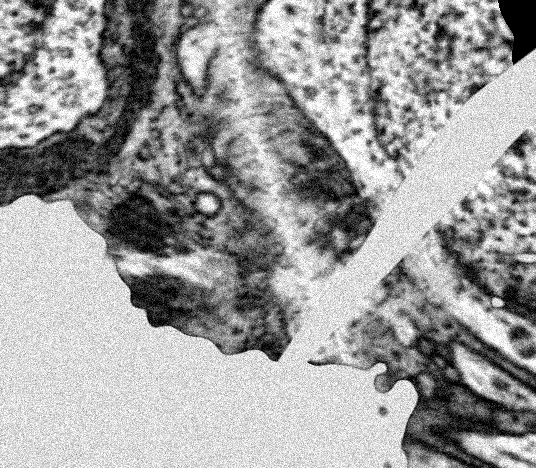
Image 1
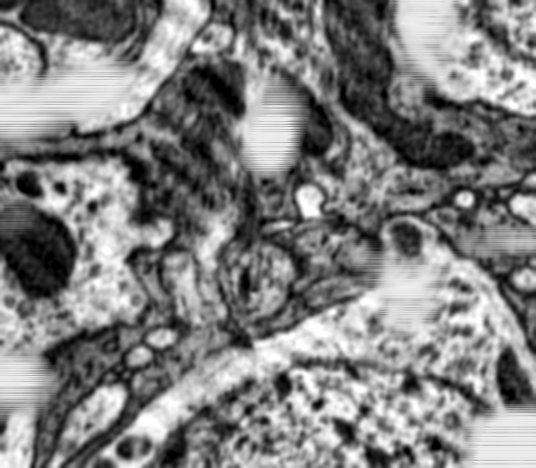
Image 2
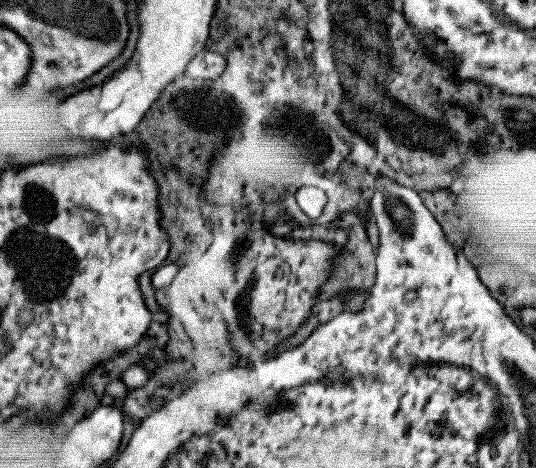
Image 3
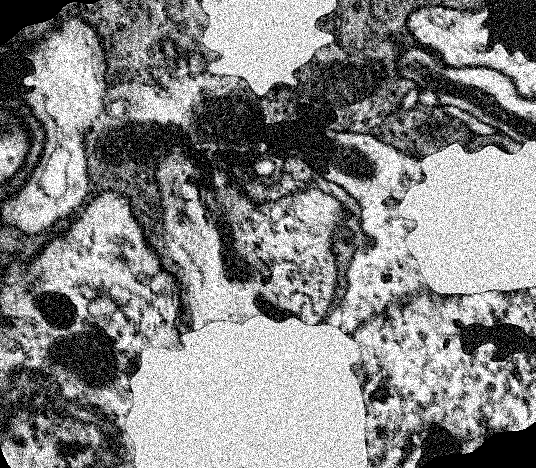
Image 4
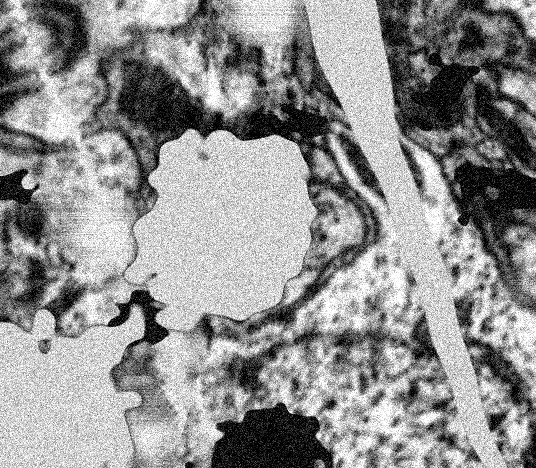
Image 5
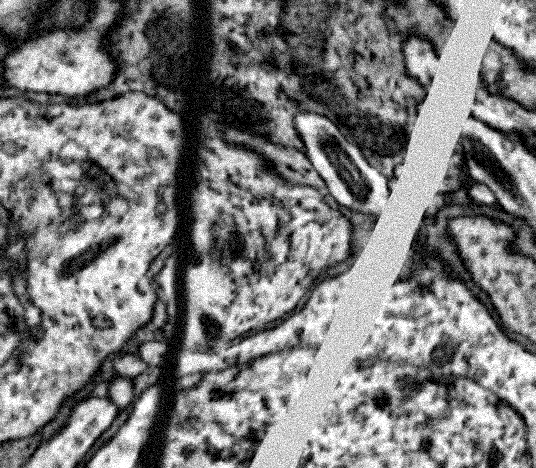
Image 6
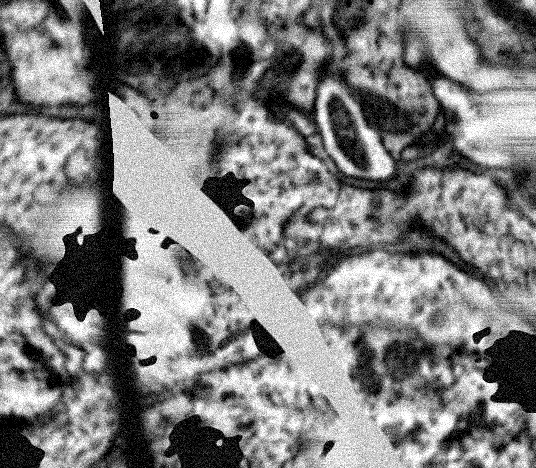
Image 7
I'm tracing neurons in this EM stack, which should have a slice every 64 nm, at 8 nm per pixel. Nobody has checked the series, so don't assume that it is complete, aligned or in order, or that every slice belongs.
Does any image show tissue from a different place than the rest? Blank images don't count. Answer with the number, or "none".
none

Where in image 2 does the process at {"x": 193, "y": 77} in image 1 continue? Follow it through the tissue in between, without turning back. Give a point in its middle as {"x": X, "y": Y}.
{"x": 464, "y": 198}

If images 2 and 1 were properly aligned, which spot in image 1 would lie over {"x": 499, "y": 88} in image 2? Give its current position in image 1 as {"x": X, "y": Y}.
{"x": 74, "y": 43}

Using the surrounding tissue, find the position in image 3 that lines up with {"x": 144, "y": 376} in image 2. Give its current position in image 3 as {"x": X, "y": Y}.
{"x": 143, "y": 397}

